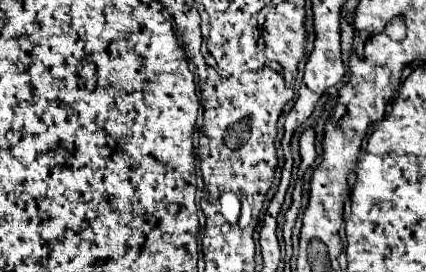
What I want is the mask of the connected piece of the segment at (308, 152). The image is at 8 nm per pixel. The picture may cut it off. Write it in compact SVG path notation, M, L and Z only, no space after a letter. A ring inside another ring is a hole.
M305 129L301 139L299 139L299 147L301 147L301 167L299 167L299 179L305 173L305 169L317 159L317 145L315 145L315 131L313 129Z

